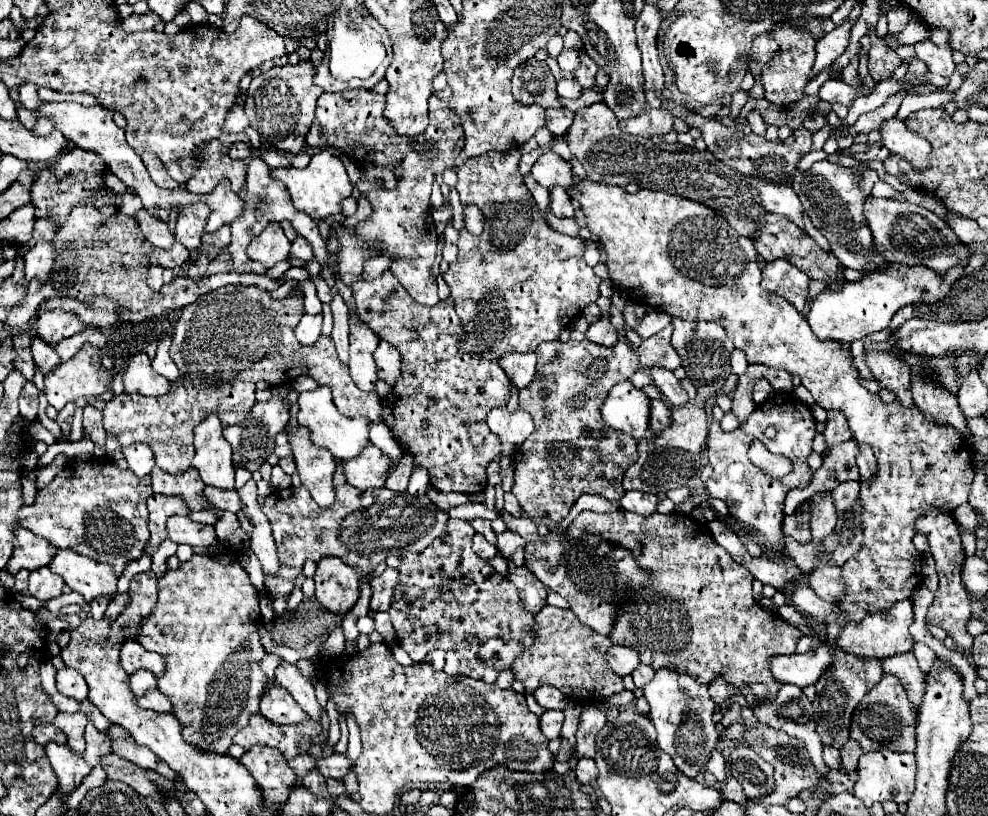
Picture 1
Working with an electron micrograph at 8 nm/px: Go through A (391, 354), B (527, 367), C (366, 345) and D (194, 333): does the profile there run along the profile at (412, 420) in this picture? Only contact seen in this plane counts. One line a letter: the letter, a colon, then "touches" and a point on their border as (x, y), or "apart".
A: touches (400, 358)
B: touches (504, 372)
C: touches (368, 326)
D: touches (382, 411)

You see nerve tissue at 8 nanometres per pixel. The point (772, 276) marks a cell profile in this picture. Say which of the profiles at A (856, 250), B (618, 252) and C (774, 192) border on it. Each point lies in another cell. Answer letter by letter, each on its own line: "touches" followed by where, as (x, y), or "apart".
A: apart
B: touches (776, 293)
C: apart

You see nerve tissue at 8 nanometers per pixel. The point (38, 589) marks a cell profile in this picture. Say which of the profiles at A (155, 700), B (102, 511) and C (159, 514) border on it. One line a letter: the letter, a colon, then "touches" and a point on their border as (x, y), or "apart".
A: apart
B: apart
C: apart

